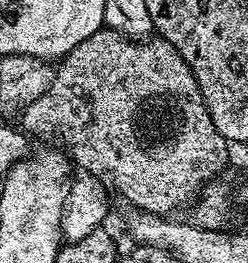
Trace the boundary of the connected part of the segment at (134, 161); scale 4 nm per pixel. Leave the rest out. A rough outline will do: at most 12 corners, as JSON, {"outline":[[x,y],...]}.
{"outline":[[95,31],[19,114],[141,212],[228,164],[165,38]]}

